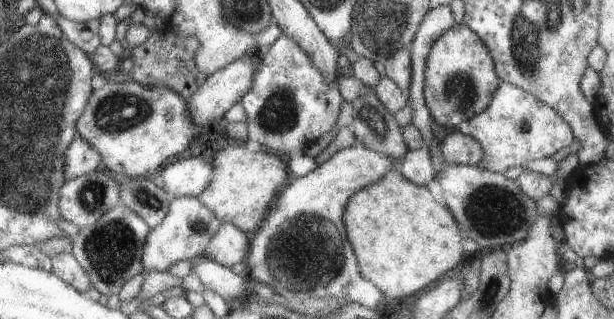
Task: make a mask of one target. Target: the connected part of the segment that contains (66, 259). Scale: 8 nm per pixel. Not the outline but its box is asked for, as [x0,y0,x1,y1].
[48,251,91,293]

